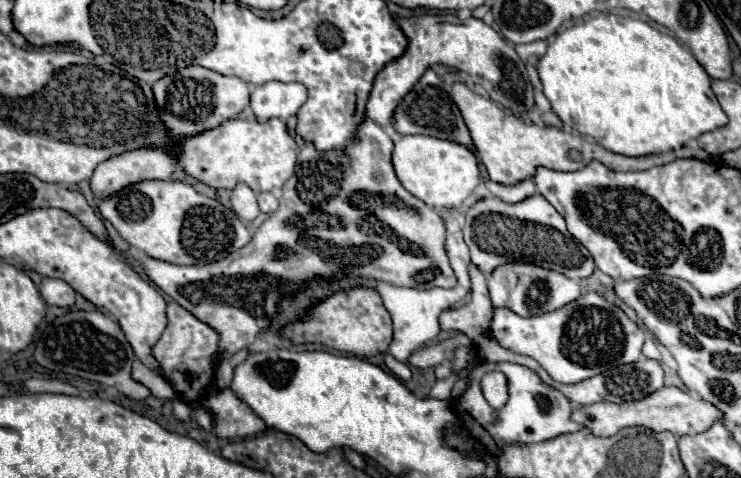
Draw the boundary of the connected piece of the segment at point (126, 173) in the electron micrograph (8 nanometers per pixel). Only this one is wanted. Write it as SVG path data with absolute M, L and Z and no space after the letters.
M140 147L140 149L124 151L120 155L114 155L114 157L102 161L90 179L90 187L98 199L104 199L130 183L138 183L138 181L146 181L146 179L168 179L174 173L174 169L176 169L176 157L172 153L168 153L166 149Z

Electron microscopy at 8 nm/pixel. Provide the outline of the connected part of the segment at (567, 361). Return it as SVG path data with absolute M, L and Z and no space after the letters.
M586 293L558 311L534 317L520 317L506 307L498 307L494 309L490 335L504 349L536 359L558 383L580 383L616 365L638 361L646 337L644 329L640 329L618 305L606 301L598 293Z

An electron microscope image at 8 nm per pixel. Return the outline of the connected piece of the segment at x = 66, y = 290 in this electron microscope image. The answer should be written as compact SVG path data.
M50 277L42 279L40 295L44 297L48 305L56 305L56 307L72 307L74 297L76 297L74 289L68 283L60 279L50 279Z

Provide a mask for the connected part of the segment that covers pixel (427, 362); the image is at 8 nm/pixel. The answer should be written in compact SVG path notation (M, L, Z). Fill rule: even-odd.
M458 333L458 335L454 335L454 337L446 339L446 341L440 341L440 343L436 343L436 345L432 345L432 347L422 347L422 349L414 351L414 353L410 355L410 365L422 367L422 369L434 367L434 365L438 365L438 363L442 363L442 361L446 361L446 359L452 359L456 347L460 347L460 345L470 345L470 343L472 343L472 341L470 341L464 333Z

